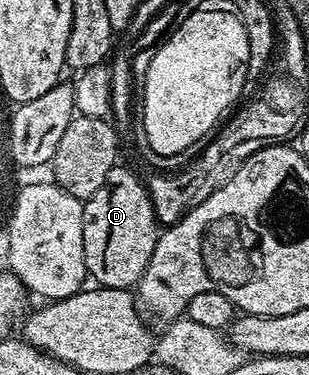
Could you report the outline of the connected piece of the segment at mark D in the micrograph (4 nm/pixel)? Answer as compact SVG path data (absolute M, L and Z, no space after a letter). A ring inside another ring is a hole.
M118 164L106 176L106 184L83 203L82 245L85 249L85 268L97 287L109 286L115 290L127 290L139 283L146 264L154 252L158 237L156 213L148 199L143 181L140 182Z

